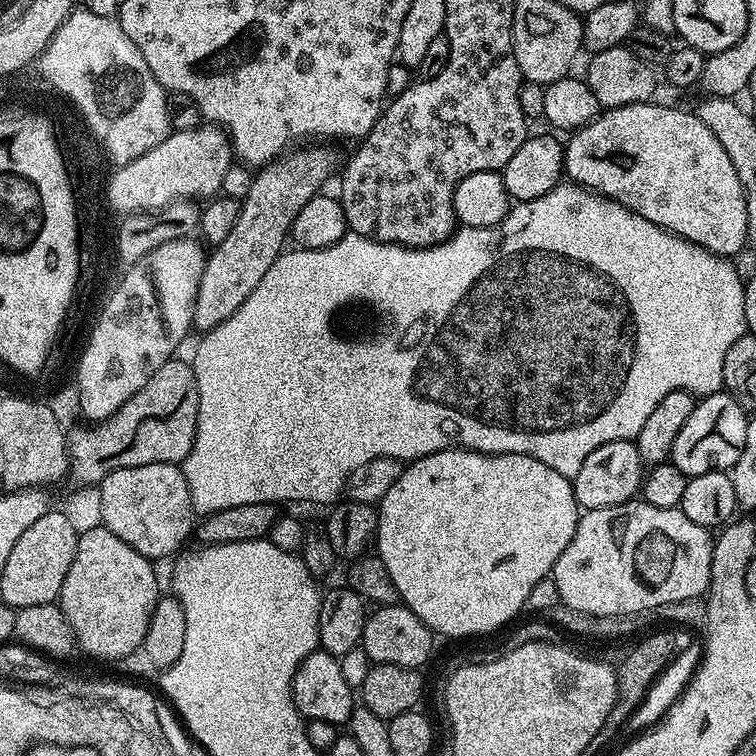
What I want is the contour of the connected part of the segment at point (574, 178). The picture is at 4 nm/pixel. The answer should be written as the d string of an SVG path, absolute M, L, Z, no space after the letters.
M657 102L618 106L601 111L584 128L571 133L564 144L564 176L581 188L589 188L599 196L626 206L634 214L654 222L691 244L702 246L716 256L736 258L748 242L746 198L742 182L730 162L730 154L722 150L722 142L702 126L695 111L663 108Z

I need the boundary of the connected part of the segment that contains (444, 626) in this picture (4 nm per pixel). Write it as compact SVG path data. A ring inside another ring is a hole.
M459 446L443 448L441 452L411 461L398 478L398 482L394 482L394 486L390 486L390 490L386 490L386 494L379 497L374 548L390 574L390 582L396 587L399 603L409 608L414 614L418 614L418 618L422 618L422 622L431 628L437 637L480 638L511 625L517 619L515 616L520 611L525 611L530 598L530 590L534 590L534 582L542 582L542 578L550 575L562 550L570 546L570 538L574 538L574 530L578 526L581 515L582 509L576 502L571 479L558 474L558 470L550 470L550 466L538 462L538 458L526 454L494 456L490 452L470 452Z

